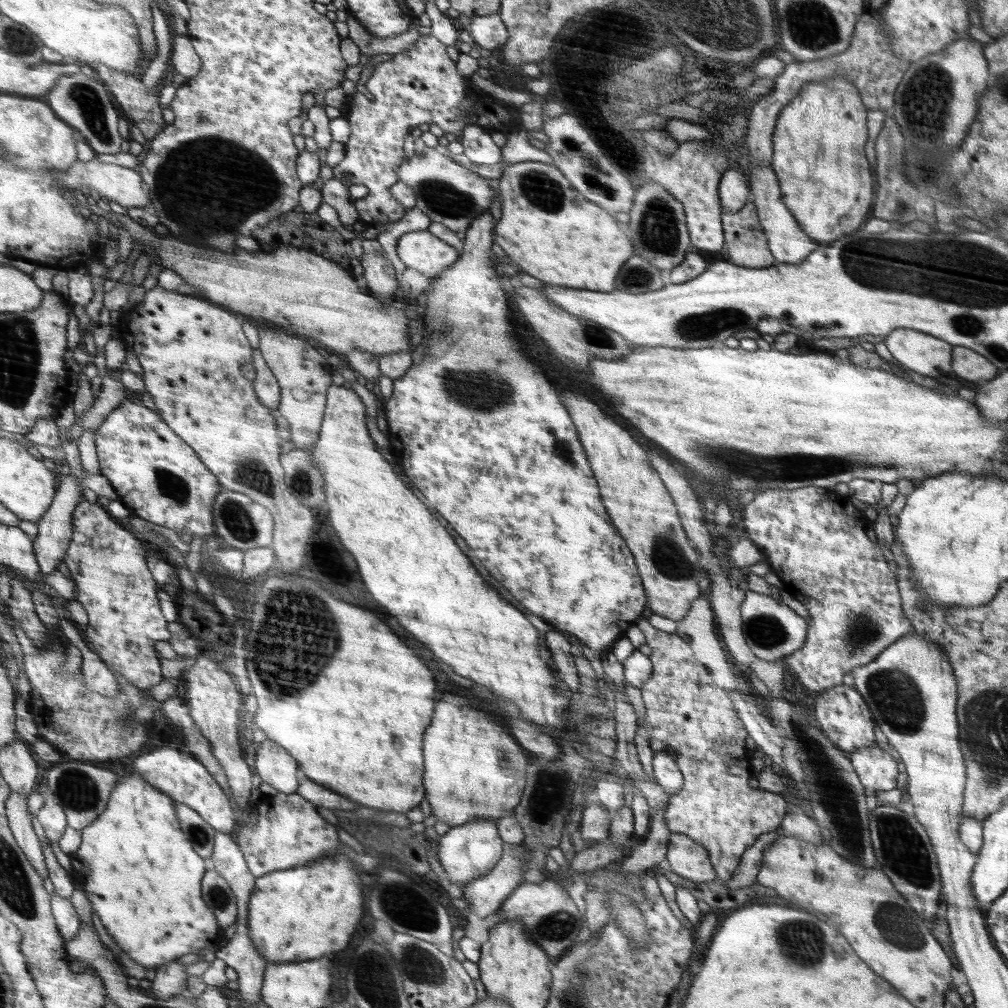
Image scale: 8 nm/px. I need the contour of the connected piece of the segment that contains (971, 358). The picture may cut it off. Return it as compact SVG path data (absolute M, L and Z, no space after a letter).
M953 346L952 374L960 376L962 379L972 380L992 380L998 376L998 370L994 363L989 362L981 354L965 347Z

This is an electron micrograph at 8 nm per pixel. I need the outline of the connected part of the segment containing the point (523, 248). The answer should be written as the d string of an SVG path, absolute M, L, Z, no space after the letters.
M545 162L511 164L503 170L498 184L502 215L496 221L494 242L511 261L547 284L600 292L614 290L614 276L631 257L631 238L626 238L606 210L602 220L602 208L584 198L557 167Z

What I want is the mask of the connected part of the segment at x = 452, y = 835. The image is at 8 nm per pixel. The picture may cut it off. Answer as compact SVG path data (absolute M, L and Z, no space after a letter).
M476 819L466 825L453 826L448 833L441 836L438 847L438 859L448 883L462 887L466 883L490 873L494 865L500 861L504 843L499 839L498 819Z

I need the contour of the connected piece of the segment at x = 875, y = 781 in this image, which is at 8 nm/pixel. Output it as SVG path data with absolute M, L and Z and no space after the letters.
M879 745L856 749L849 757L859 781L870 795L877 790L896 789L896 760Z

